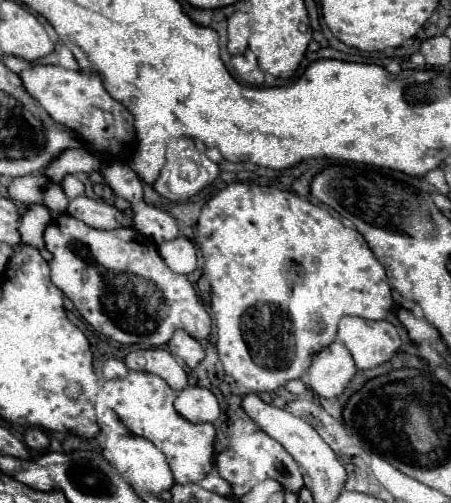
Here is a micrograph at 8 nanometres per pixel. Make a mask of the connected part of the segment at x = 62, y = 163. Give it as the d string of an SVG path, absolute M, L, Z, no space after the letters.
M73 148L73 150L61 152L61 156L57 156L57 160L53 160L53 164L49 164L43 170L43 174L49 176L49 180L59 184L65 174L93 172L93 170L99 170L99 168L101 168L101 162L99 162L97 156L93 156L85 148Z

